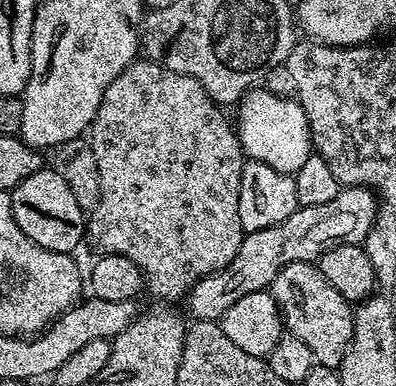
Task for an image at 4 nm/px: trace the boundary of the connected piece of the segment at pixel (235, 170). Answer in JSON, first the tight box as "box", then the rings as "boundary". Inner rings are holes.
{"box":[85,58,245,301],"boundary":[[[136,58],[132,60],[113,82],[109,82],[109,90],[101,98],[101,106],[93,118],[89,129],[89,139],[93,146],[93,154],[97,154],[97,170],[101,174],[101,194],[97,206],[90,209],[89,219],[85,224],[85,236],[96,248],[96,253],[108,256],[109,254],[121,254],[129,258],[129,262],[137,262],[137,266],[143,271],[146,291],[152,292],[159,300],[182,301],[190,292],[192,286],[201,278],[209,274],[219,272],[237,254],[244,238],[244,230],[241,226],[241,218],[237,214],[237,202],[241,190],[241,178],[243,177],[243,165],[245,153],[239,144],[236,129],[227,121],[227,116],[222,107],[215,102],[205,90],[205,86],[196,77],[174,73],[163,64],[150,58]]]}

